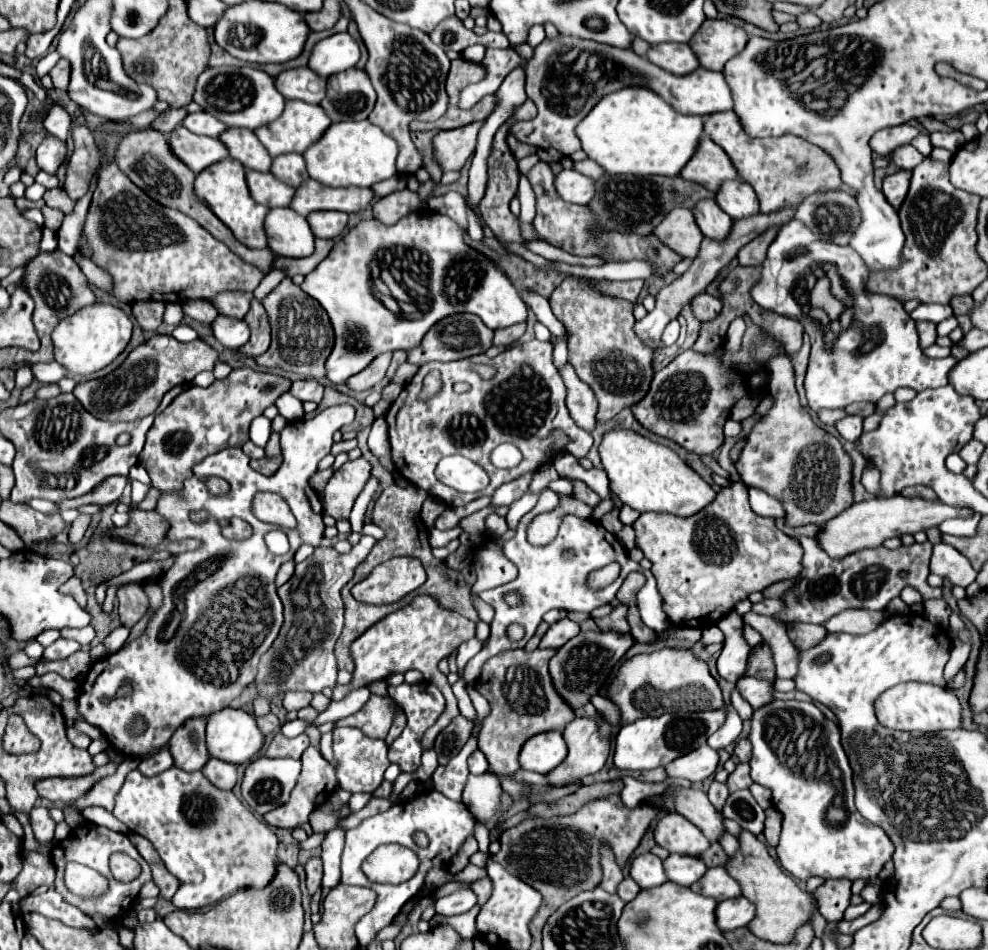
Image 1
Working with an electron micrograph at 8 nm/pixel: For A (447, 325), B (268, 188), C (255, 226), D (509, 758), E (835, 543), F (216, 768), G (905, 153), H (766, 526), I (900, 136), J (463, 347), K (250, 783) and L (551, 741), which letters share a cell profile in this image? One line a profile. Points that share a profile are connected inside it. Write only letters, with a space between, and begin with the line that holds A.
A J
B
C
D
E
F
G
H
I
K
L

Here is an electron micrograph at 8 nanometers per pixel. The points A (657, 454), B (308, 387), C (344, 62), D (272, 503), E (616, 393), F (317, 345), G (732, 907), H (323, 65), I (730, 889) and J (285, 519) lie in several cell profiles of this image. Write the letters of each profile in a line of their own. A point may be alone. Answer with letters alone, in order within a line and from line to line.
A
B
C H
D J
E
F
G
I

